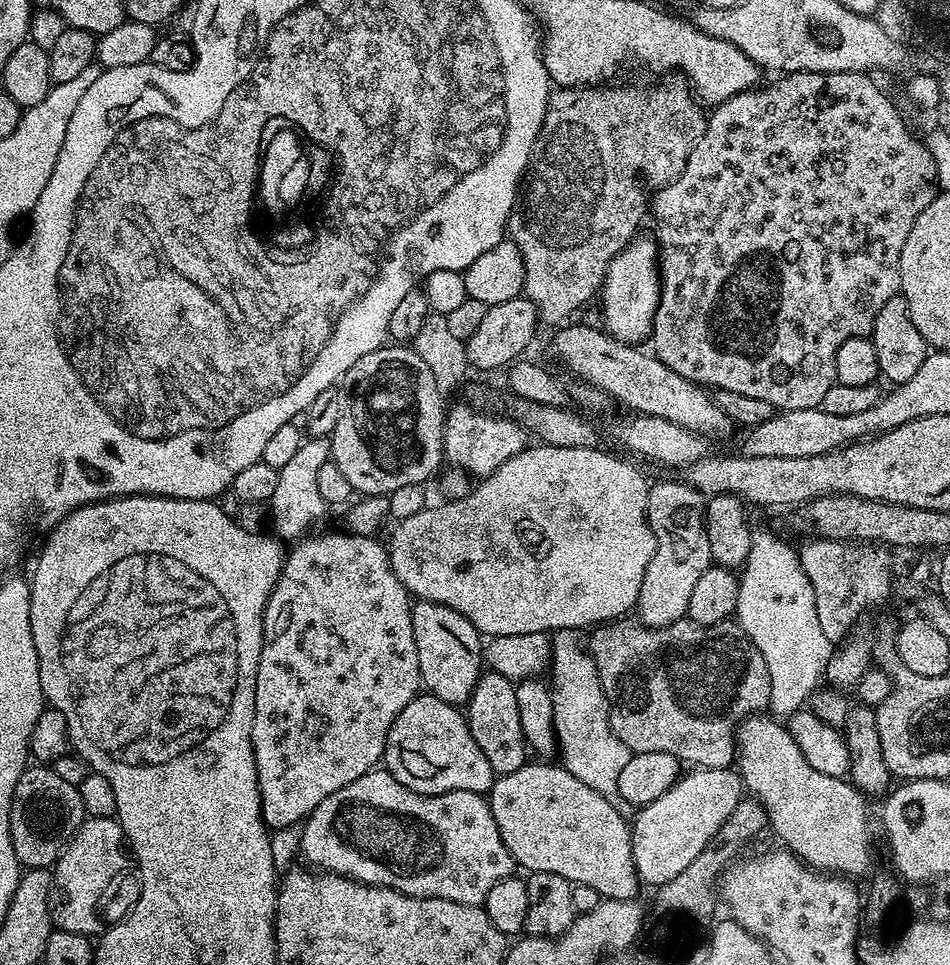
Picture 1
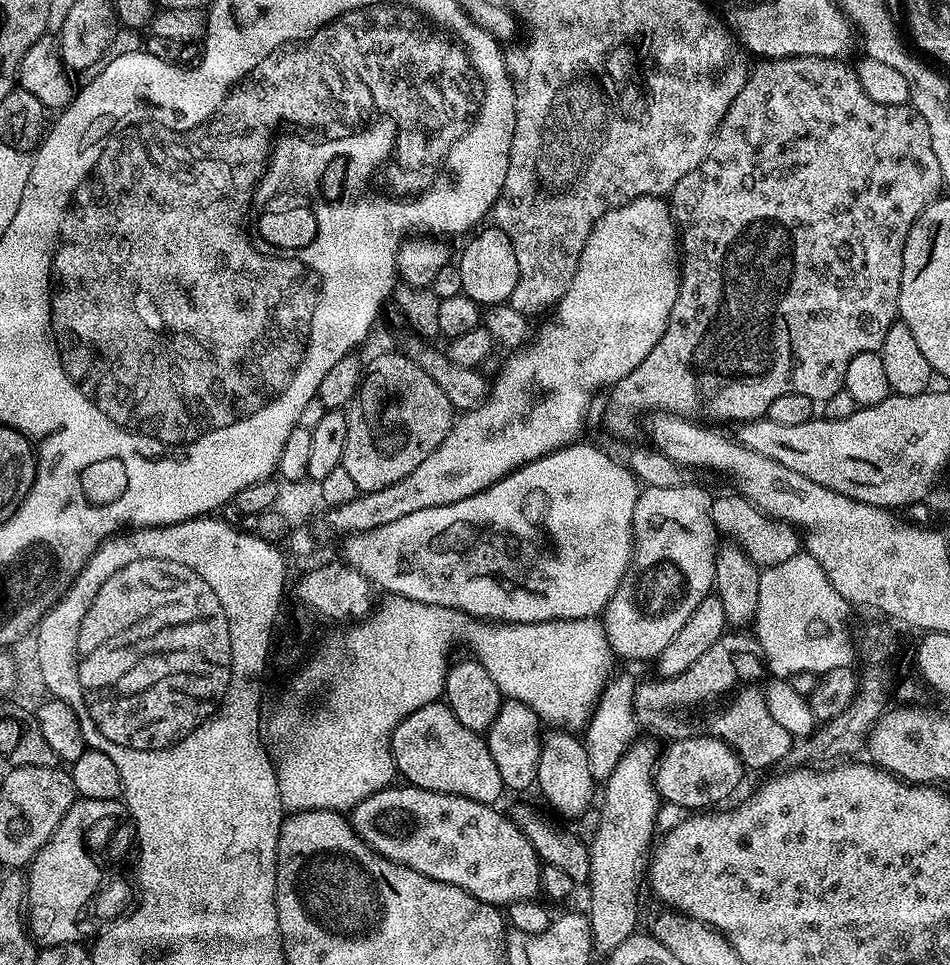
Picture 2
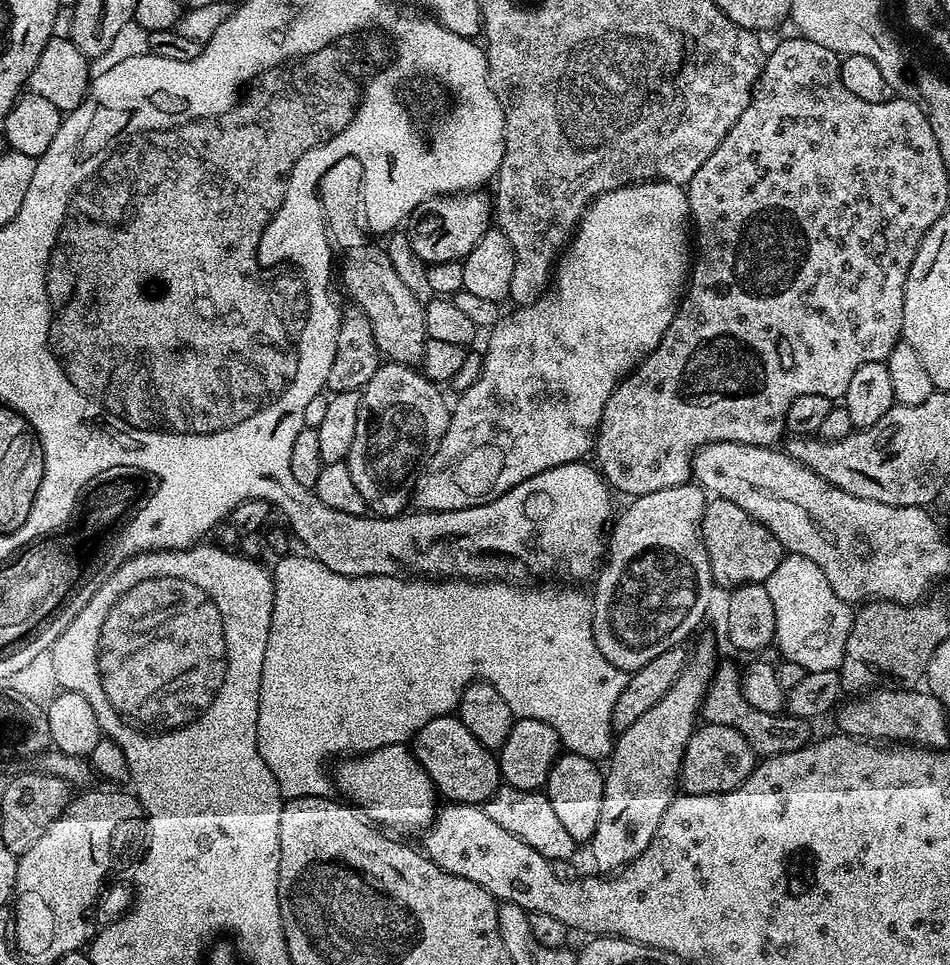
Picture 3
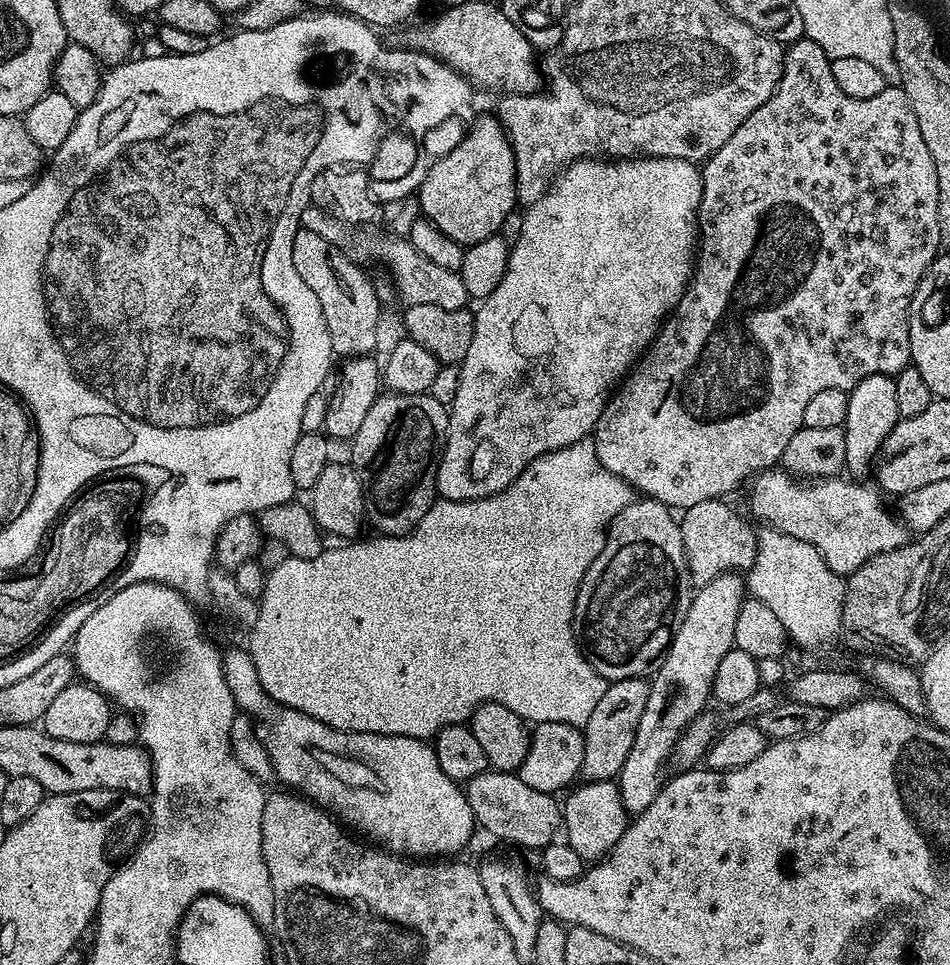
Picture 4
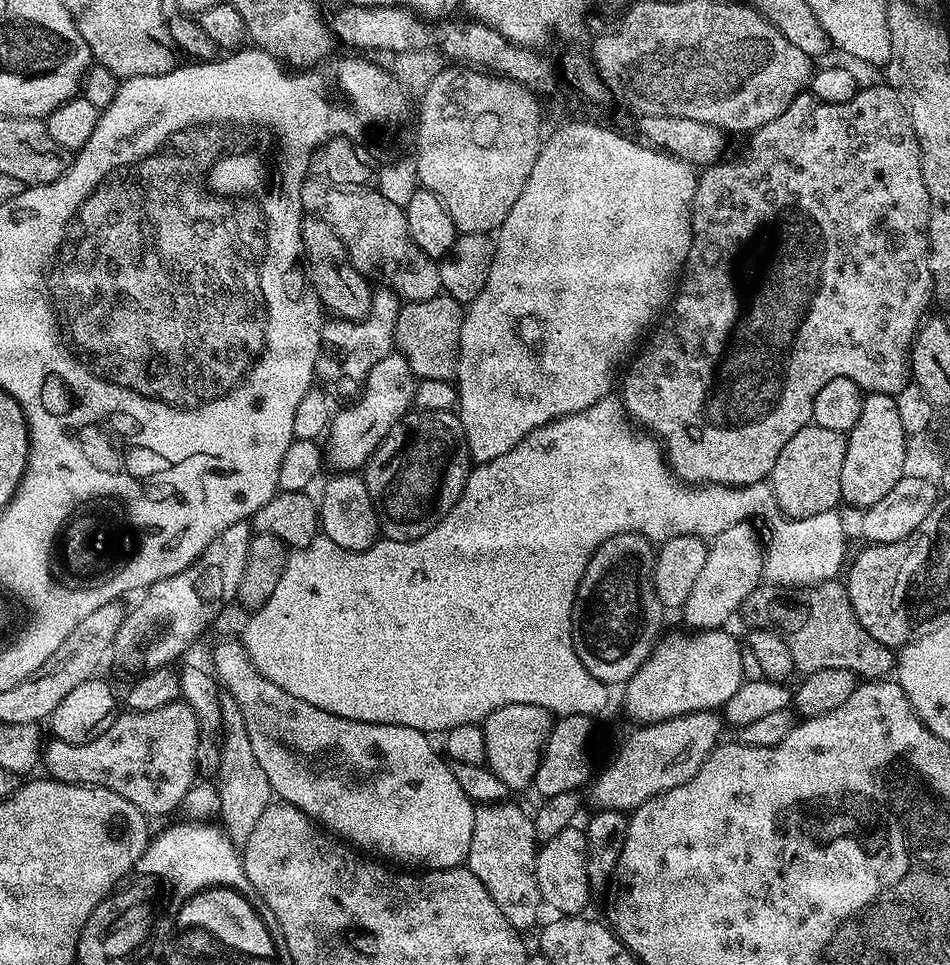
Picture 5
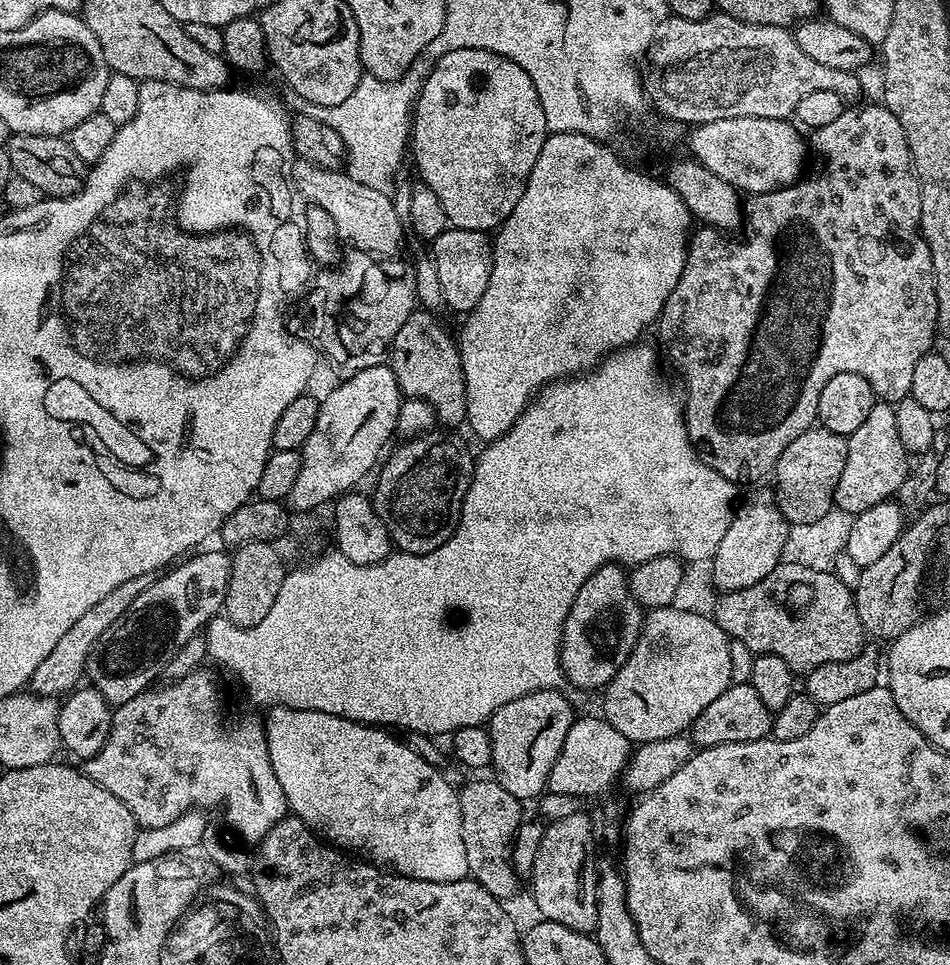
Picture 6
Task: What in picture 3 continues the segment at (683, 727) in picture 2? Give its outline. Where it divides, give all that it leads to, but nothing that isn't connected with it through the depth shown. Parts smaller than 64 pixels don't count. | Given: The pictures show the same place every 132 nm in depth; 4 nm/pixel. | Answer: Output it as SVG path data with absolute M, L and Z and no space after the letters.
M721 663L713 671L712 681L708 683L708 693L704 695L702 716L707 723L730 726L734 730L738 730L738 734L742 734L742 738L746 738L748 745L760 758L793 752L810 743L809 721L787 714L766 714L762 710L750 706L750 702L746 702L744 693L740 691L742 676L739 669L736 670L732 664L723 664Z

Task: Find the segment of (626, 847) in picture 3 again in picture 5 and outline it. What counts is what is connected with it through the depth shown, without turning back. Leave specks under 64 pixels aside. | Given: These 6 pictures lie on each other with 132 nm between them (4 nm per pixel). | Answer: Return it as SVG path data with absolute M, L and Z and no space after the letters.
M749 523L733 524L730 530L720 532L711 543L708 544L706 554L706 566L698 574L698 579L694 581L694 586L686 598L682 609L684 620L693 630L720 630L724 624L740 607L744 604L744 599L755 590L764 580L764 544L756 537L756 532Z

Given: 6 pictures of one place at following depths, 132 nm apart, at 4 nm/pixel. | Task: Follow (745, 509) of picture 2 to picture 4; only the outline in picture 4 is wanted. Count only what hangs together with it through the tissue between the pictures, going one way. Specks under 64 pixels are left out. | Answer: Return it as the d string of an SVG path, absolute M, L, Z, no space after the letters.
M707 500L683 509L680 529L693 585L708 584L723 572L743 573L756 562L757 529L752 529L730 505L724 503L728 502Z

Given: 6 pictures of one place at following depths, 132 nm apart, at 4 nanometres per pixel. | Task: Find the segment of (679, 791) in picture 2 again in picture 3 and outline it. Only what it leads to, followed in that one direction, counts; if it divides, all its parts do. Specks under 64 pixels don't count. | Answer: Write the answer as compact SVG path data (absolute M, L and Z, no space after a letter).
M701 723L695 729L690 742L684 751L680 763L679 787L687 794L718 794L726 790L734 790L748 777L756 767L758 757L752 748L730 726Z

